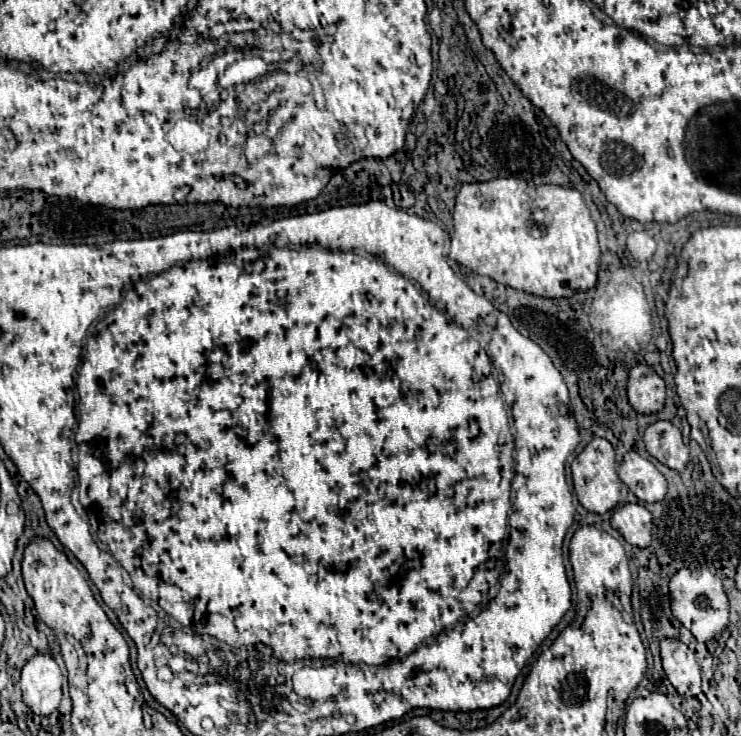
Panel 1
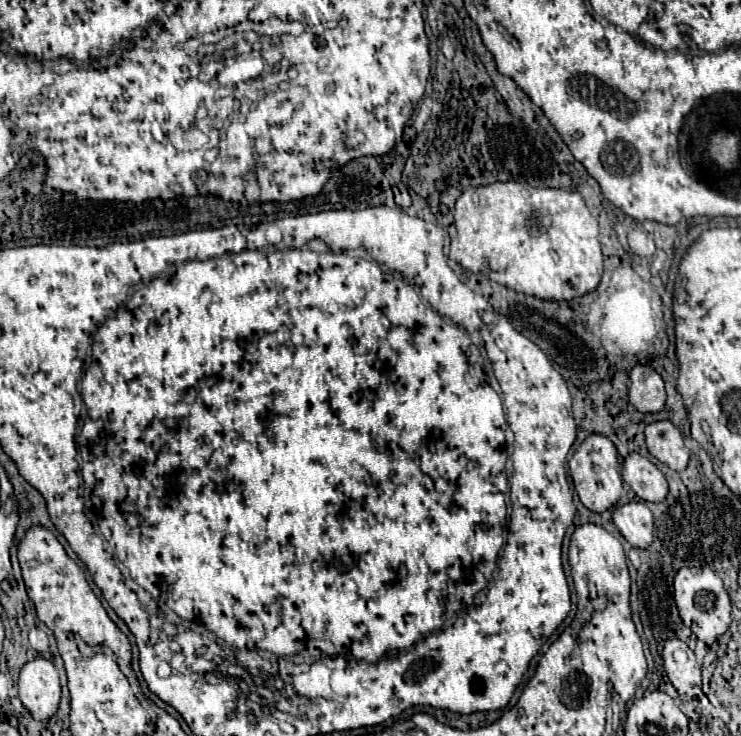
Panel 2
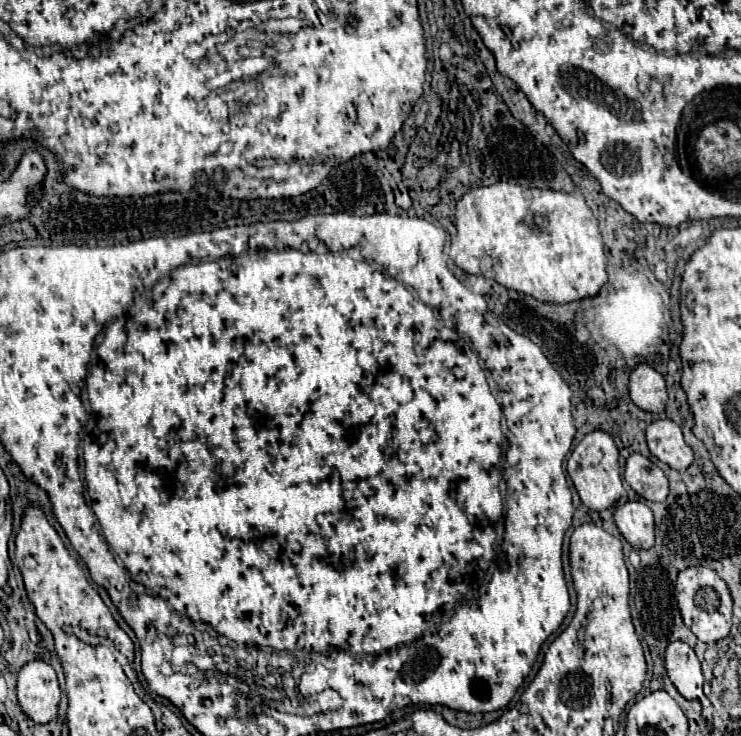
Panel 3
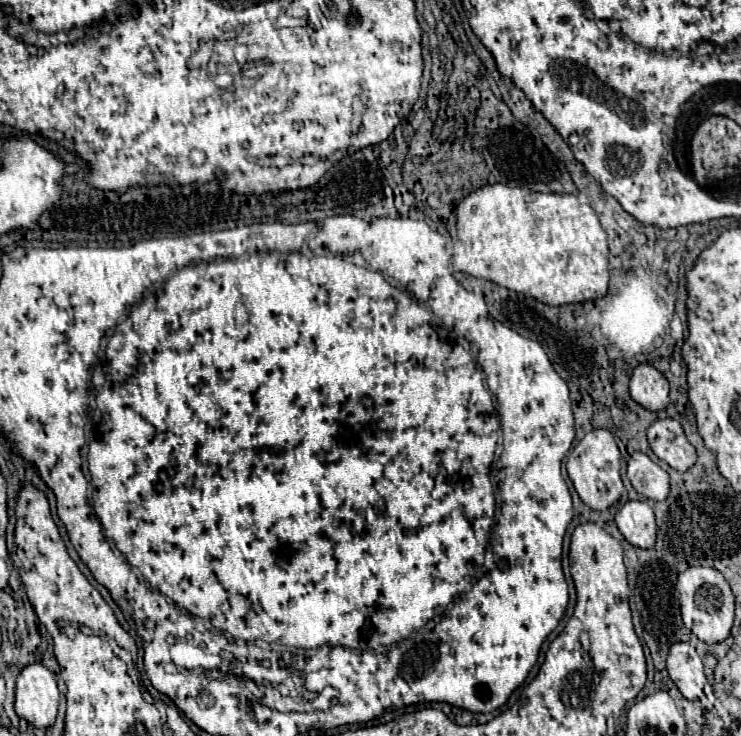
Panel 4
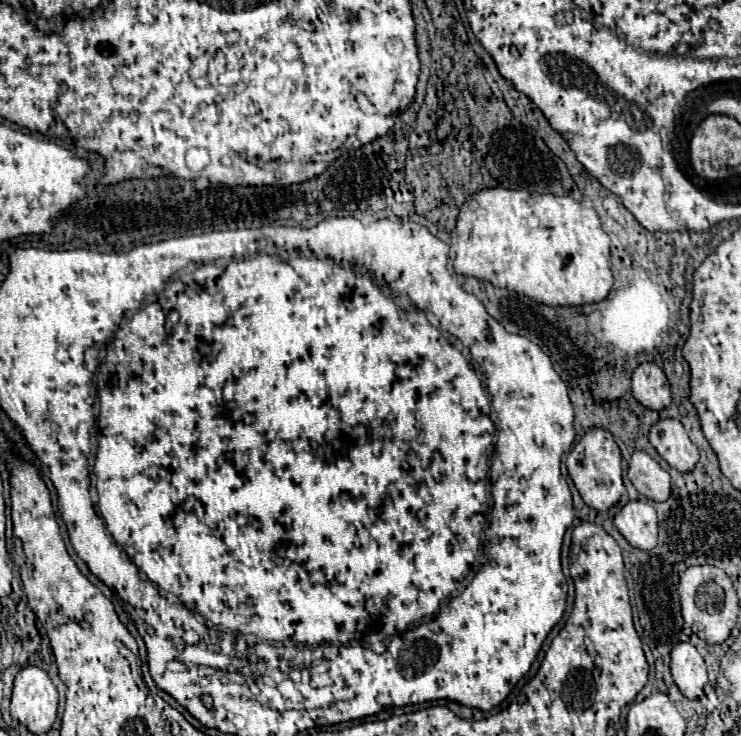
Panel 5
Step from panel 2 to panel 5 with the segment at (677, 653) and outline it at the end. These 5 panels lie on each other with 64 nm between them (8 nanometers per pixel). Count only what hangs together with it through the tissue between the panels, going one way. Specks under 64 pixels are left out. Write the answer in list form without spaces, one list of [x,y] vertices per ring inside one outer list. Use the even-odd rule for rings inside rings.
[[[688,642],[676,644],[670,652],[670,658],[672,658],[670,672],[680,692],[690,700],[704,696],[704,686],[708,682],[708,676],[706,676],[704,658],[698,654],[698,650]]]

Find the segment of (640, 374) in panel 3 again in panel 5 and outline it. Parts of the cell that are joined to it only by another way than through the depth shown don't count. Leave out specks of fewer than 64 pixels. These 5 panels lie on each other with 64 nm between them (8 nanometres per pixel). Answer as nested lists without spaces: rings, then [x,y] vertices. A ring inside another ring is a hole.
[[[644,362],[634,370],[632,396],[650,410],[664,410],[670,404],[670,384],[654,362]]]

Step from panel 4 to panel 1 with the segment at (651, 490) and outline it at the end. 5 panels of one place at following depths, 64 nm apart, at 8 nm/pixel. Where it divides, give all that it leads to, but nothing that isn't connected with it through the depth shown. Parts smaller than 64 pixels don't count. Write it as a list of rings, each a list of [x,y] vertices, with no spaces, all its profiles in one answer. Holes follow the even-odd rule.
[[[628,452],[618,468],[620,480],[642,502],[660,502],[666,494],[666,478],[656,466],[636,452]]]

